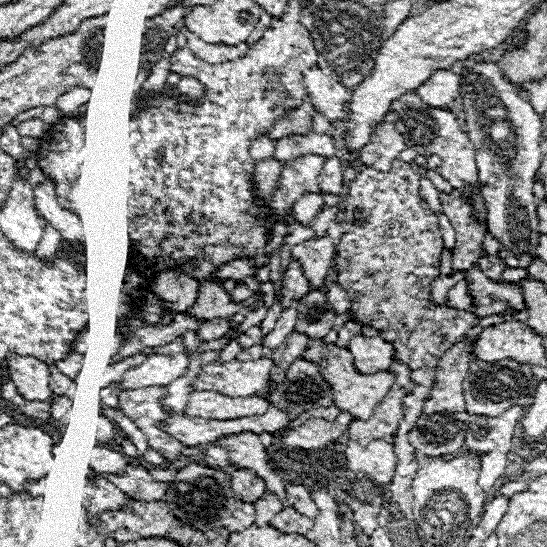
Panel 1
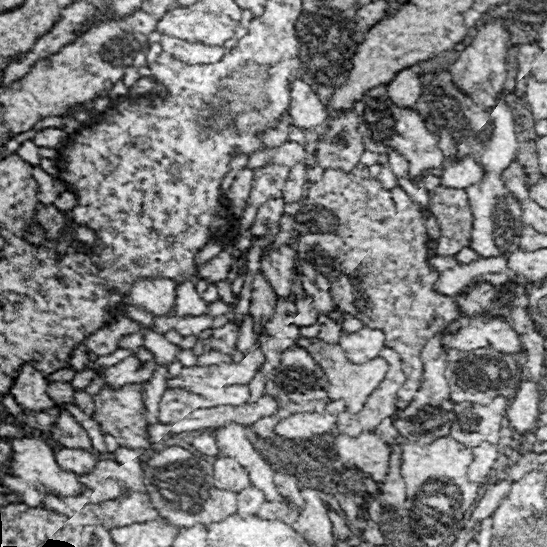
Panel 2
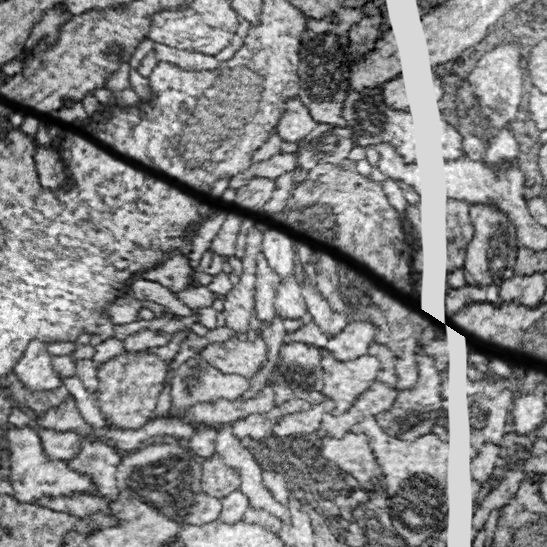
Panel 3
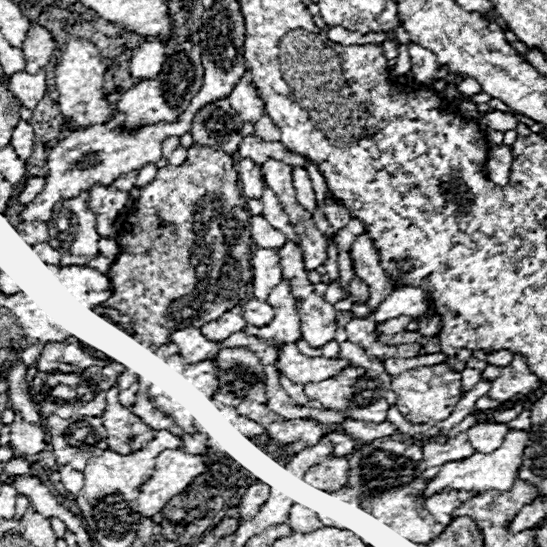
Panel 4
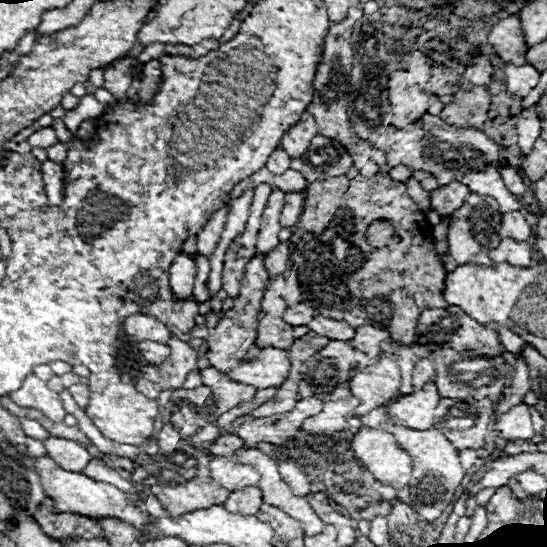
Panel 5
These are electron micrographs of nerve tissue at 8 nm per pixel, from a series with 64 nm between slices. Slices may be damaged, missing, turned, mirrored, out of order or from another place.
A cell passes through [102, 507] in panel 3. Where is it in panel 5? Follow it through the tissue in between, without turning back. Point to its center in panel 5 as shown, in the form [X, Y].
[119, 535]

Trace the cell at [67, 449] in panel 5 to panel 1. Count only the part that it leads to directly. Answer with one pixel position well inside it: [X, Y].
[104, 460]

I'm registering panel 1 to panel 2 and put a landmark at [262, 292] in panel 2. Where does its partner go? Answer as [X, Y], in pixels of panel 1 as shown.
[294, 289]

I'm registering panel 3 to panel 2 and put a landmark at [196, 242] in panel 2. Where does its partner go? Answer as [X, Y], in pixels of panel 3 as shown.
[195, 223]

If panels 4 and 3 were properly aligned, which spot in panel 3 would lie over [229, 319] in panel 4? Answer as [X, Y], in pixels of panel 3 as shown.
[319, 312]

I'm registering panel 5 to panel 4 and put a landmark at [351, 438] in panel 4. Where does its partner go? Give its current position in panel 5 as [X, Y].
[208, 440]

